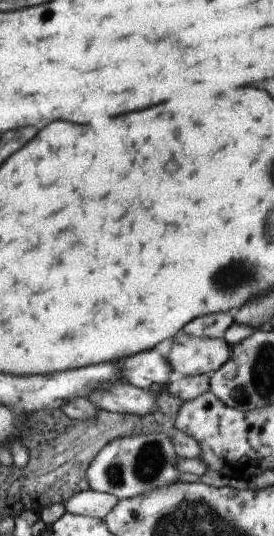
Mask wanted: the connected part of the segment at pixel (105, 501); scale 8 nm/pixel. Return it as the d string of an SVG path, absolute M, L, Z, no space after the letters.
M86 490L77 493L77 495L73 495L64 506L66 513L103 519L115 506L117 501L118 500L111 495Z

